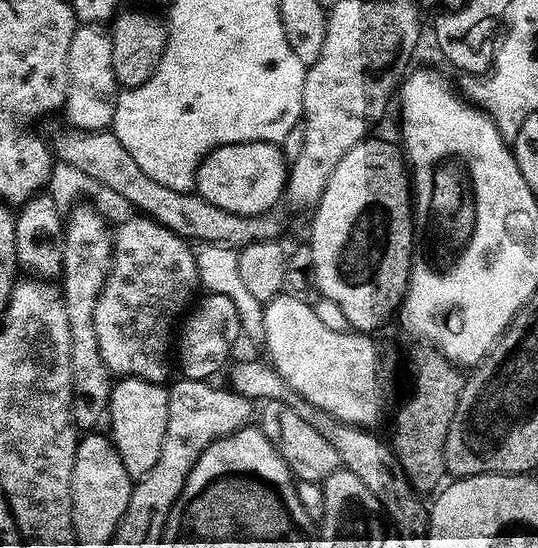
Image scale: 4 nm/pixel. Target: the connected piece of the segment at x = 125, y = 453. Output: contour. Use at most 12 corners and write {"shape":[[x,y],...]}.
{"shape":[[118,378],[107,431],[130,477],[163,449],[169,387]]}

